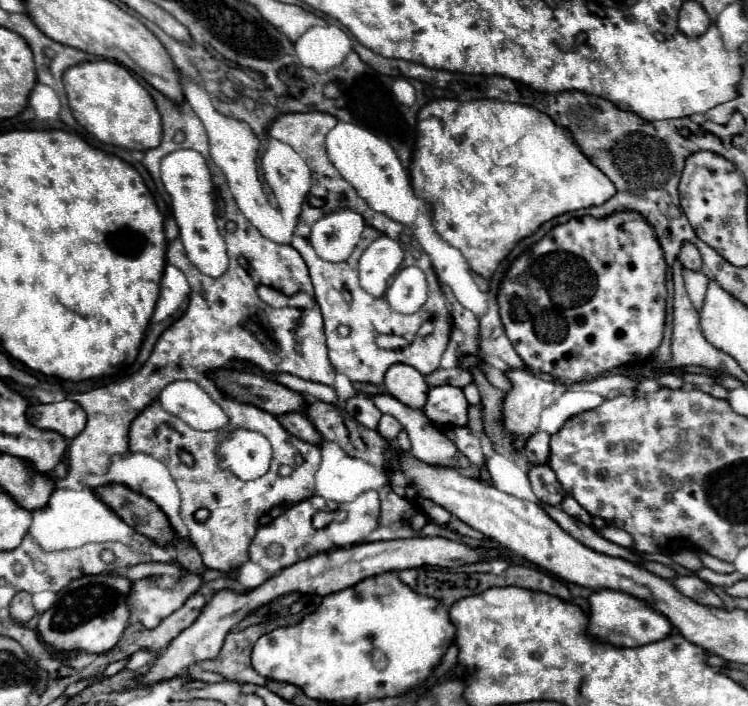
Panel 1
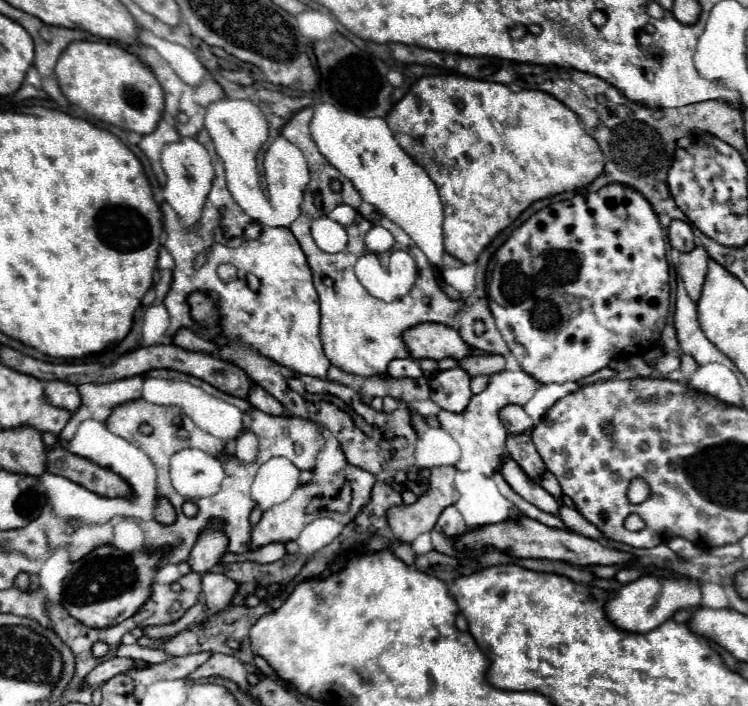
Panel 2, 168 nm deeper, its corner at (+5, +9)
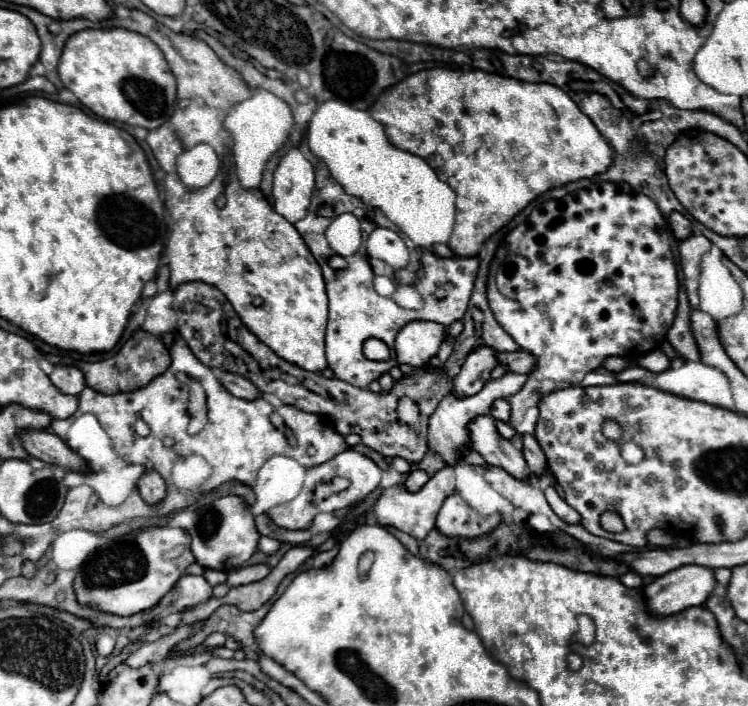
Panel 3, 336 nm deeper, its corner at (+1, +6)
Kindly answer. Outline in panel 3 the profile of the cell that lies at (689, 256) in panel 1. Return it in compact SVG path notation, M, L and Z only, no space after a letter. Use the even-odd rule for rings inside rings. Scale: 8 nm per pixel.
M672 212L668 216L668 224L670 224L670 228L672 228L672 232L674 232L674 236L678 240L684 240L684 238L688 238L692 234L690 220L684 214L680 214L680 212Z

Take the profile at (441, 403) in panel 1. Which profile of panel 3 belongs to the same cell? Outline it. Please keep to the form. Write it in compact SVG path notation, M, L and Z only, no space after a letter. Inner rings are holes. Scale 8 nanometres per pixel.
M488 346L474 348L462 366L462 372L454 380L454 394L462 398L480 392L482 386L490 380L490 372L496 364L498 360L492 348Z

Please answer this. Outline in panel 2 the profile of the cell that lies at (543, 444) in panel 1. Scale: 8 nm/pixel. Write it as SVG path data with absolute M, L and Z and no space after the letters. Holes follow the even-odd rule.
M508 405L502 409L502 421L506 425L506 429L512 433L512 435L520 435L520 433L530 433L536 423L528 417L528 413L518 407L518 405Z

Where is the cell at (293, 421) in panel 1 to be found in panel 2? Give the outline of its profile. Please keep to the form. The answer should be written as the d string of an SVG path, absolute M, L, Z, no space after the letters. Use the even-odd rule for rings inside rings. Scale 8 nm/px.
M258 385L252 387L248 401L250 401L256 409L260 409L260 411L264 411L264 413L268 413L268 415L276 415L276 417L288 415L286 409L284 409L284 405L282 405L276 397L272 397L268 391L264 391L262 387L258 387Z

